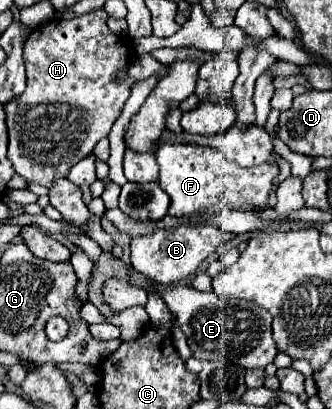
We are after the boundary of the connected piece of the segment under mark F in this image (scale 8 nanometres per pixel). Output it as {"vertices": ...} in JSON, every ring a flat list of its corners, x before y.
{"vertices":[[162,143,156,149,156,161,160,167,160,187,170,195,170,215,194,215,202,209,228,201,236,207,244,207,244,203,252,203,256,209,264,209,268,205,268,197,274,189,274,179,280,175,280,167,276,163,262,163,260,167,242,169,240,165,228,161,214,147,202,145,182,145,182,143]]}

